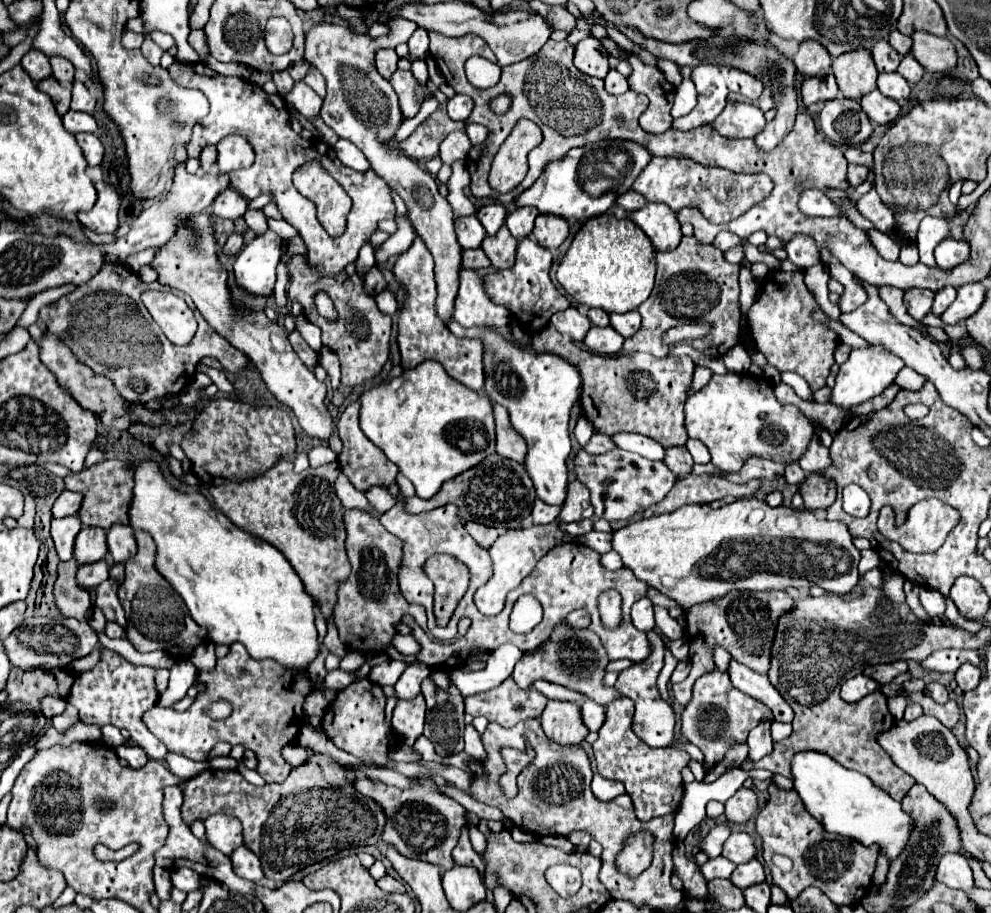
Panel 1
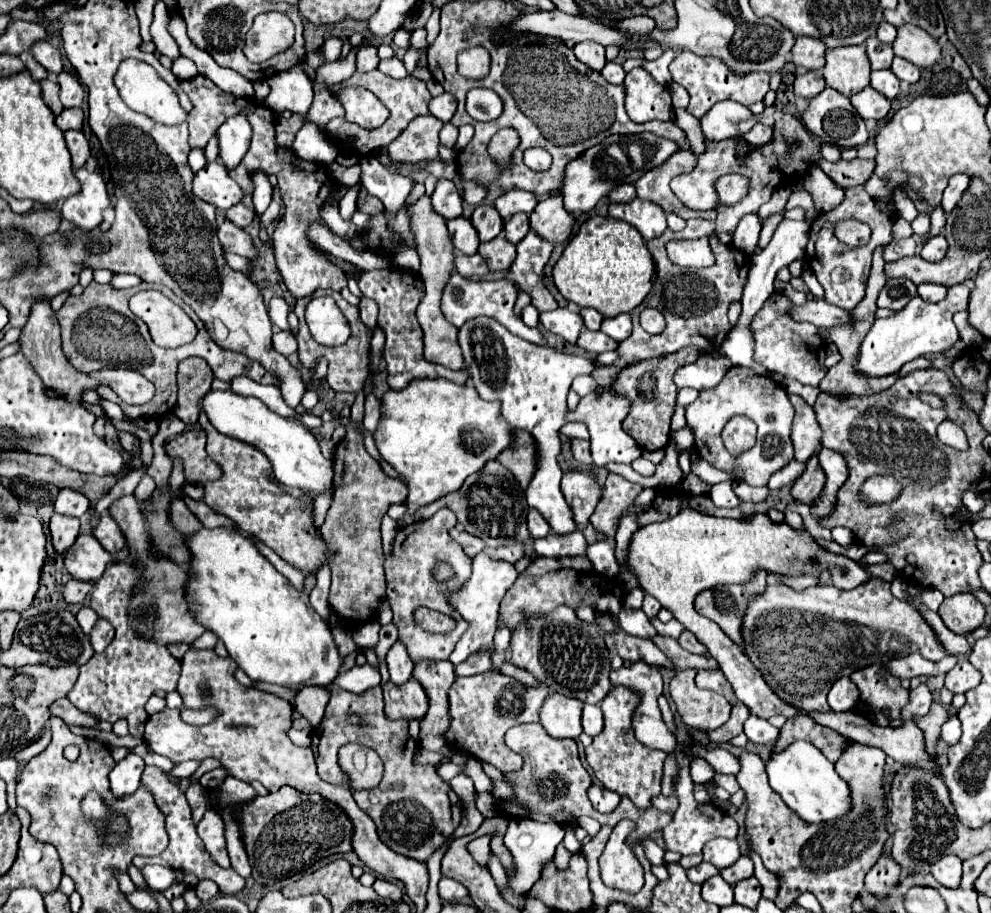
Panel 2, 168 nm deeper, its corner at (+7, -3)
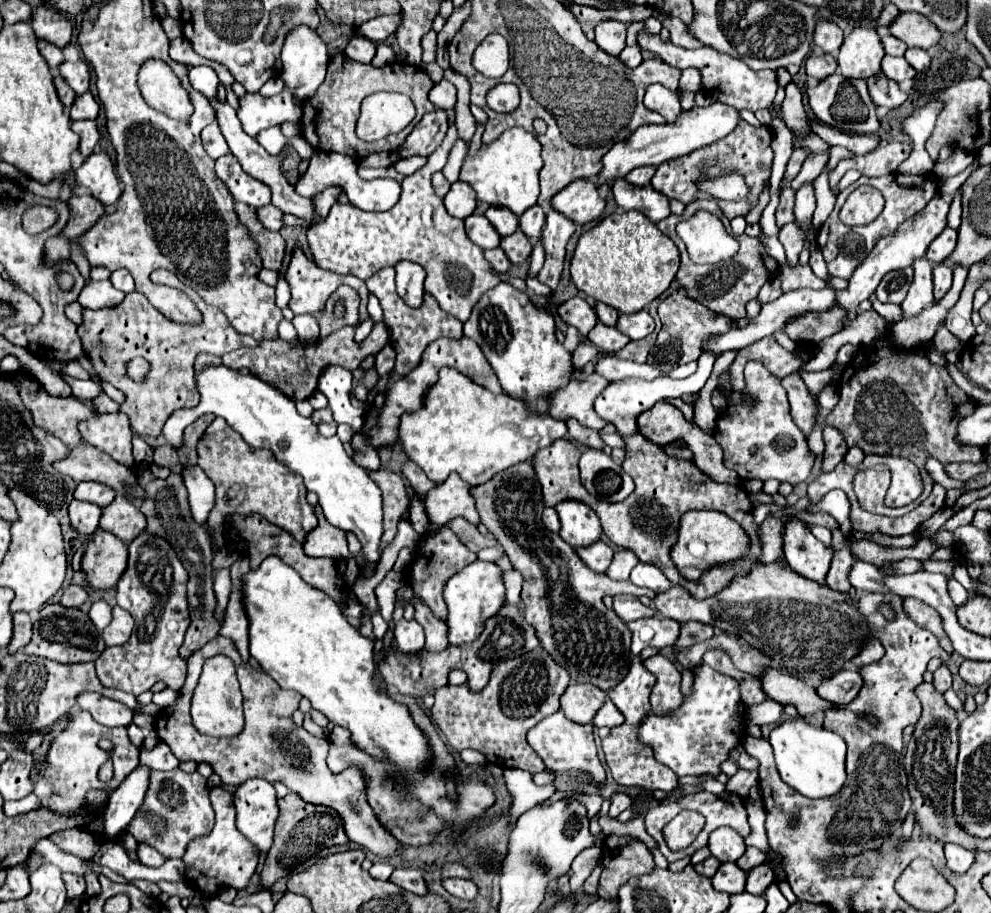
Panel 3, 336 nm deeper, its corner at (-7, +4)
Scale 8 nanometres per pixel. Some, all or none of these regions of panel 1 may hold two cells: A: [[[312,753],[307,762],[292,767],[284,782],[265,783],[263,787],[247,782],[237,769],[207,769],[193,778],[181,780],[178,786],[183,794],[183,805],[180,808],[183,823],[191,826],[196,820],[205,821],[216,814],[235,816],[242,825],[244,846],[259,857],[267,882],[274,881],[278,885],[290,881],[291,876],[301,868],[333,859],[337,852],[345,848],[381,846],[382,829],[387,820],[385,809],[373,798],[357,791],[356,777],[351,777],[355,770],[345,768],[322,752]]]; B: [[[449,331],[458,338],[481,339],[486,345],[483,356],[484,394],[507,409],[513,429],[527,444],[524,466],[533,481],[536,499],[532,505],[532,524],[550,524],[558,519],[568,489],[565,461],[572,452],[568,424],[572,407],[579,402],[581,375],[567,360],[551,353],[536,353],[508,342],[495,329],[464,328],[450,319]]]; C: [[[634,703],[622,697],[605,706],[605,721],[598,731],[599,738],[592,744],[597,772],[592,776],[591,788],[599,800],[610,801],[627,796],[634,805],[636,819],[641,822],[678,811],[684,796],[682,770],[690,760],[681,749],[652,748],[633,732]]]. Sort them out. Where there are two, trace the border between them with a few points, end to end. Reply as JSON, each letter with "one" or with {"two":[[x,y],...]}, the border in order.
{"A":"one","B":{"two":[[536,497],[538,496],[546,503],[561,506]]},"C":{"two":[[597,771],[607,778],[619,780],[623,784],[626,795]]}}

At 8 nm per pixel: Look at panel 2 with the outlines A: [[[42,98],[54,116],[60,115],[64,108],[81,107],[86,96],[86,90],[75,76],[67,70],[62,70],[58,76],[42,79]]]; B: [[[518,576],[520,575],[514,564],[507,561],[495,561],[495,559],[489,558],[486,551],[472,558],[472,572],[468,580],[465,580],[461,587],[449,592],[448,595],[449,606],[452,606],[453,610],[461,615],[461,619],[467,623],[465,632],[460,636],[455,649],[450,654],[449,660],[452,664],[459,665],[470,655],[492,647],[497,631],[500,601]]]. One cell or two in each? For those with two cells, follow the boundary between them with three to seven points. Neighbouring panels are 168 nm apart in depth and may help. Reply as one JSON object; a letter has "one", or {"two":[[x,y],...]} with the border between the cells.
{"A":{"two":[[54,77],[59,87],[58,97],[64,107]]},"B":"one"}

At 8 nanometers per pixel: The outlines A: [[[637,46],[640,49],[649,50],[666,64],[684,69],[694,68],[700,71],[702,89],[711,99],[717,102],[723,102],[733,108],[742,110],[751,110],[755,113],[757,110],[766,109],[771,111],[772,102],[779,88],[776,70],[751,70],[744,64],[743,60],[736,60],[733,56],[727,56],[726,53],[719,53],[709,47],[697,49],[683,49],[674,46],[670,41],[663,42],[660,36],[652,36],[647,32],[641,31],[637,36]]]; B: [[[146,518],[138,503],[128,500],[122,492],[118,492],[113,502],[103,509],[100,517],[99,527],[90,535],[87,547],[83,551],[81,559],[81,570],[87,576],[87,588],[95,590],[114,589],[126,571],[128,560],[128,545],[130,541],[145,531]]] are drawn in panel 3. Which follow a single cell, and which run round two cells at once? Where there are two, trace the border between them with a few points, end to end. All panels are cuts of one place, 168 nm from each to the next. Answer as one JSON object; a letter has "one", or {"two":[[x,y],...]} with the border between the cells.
{"A":"one","B":{"two":[[99,528],[113,533],[127,545]]}}

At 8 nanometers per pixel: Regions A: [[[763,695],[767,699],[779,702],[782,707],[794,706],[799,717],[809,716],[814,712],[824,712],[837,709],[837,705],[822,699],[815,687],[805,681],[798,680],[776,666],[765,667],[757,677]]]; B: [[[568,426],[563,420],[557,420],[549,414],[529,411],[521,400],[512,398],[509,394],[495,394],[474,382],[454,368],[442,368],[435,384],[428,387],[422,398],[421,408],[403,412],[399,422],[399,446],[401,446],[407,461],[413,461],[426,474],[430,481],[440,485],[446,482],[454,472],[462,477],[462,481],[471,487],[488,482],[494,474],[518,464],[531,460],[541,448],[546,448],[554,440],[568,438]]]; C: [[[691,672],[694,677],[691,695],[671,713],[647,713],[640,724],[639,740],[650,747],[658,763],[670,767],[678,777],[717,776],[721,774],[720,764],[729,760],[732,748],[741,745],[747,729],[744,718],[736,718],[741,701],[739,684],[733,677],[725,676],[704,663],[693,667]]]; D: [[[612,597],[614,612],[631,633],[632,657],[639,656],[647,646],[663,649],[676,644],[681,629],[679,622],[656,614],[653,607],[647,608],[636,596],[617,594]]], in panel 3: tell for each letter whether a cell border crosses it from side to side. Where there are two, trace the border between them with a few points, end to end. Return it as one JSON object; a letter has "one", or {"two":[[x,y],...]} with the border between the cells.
{"A":"one","B":"one","C":"one","D":{"two":[[656,614],[650,617],[633,619],[625,623]]}}

